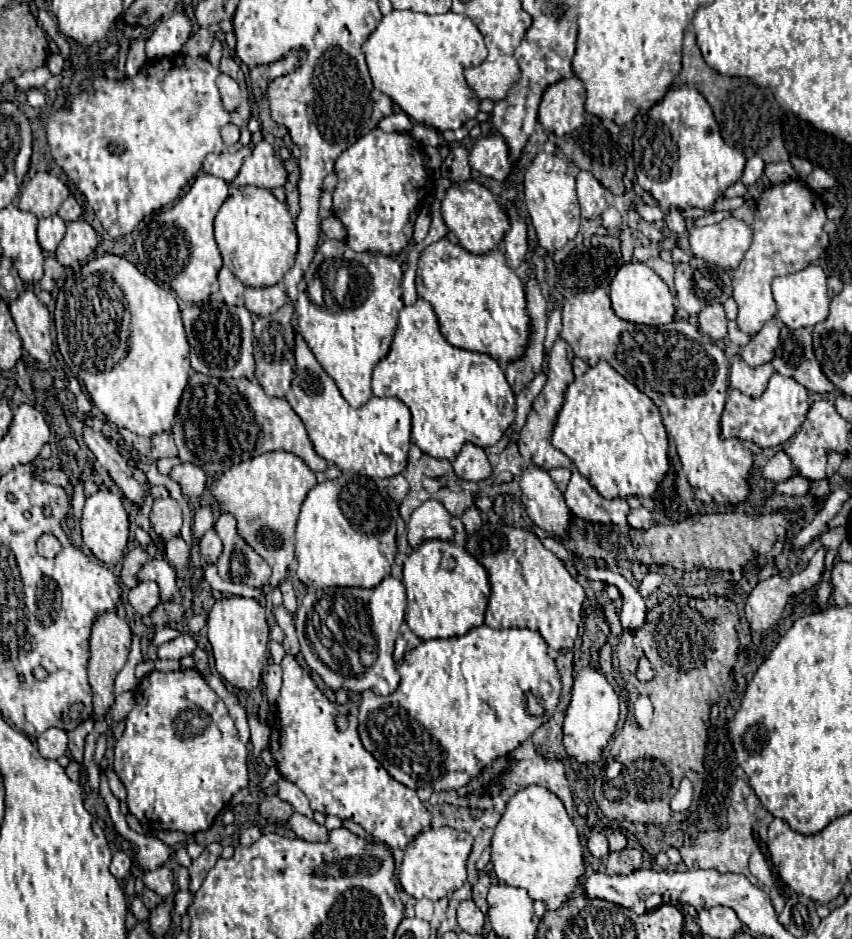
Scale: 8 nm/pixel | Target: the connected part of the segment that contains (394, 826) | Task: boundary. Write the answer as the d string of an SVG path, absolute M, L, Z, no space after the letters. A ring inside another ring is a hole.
M286 654L282 660L282 688L280 696L276 700L276 720L272 726L272 740L270 740L270 752L276 760L276 766L280 774L296 784L310 800L310 808L314 812L320 812L324 816L338 816L340 820L354 820L360 824L366 834L370 834L376 842L386 844L392 848L392 852L400 852L408 846L408 842L418 836L424 830L430 830L432 812L422 804L416 790L406 788L404 784L396 782L382 764L364 750L360 736L358 736L358 704L348 700L346 704L330 702L326 694L316 686L316 682L310 676L310 670L300 666L292 654ZM336 714L346 714L348 728L340 732L334 724Z

